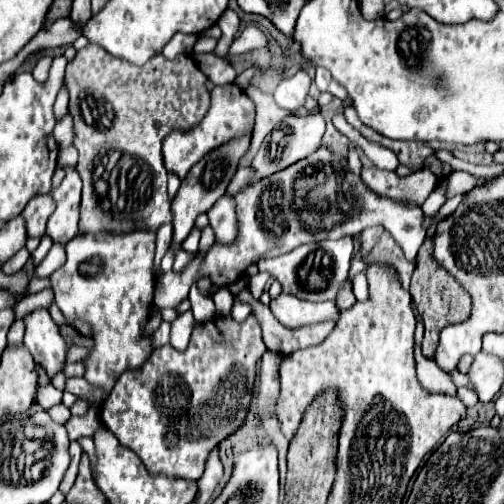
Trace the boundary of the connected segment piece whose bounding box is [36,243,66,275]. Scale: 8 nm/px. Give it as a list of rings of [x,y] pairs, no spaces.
[[[54,243],[52,249],[48,251],[46,259],[36,267],[36,273],[54,273],[56,269],[60,269],[64,265],[64,259],[66,259],[66,251],[60,243]]]

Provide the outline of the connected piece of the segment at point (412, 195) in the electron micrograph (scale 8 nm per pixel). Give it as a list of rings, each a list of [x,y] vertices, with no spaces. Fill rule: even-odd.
[[[362,167],[360,171],[364,183],[378,195],[406,201],[406,203],[418,203],[422,205],[424,199],[430,195],[430,191],[436,187],[438,177],[430,173],[428,169],[416,171],[408,177],[398,177],[392,171],[382,171],[378,167]]]

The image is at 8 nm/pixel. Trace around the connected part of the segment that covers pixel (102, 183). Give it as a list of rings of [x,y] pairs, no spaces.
[[[90,43],[76,53],[74,61],[66,67],[66,89],[70,95],[68,111],[74,121],[74,141],[78,149],[76,171],[82,177],[82,215],[80,227],[86,233],[128,233],[134,227],[156,231],[162,223],[172,219],[170,199],[166,193],[168,173],[162,163],[162,141],[172,129],[188,131],[196,127],[208,107],[210,93],[206,89],[208,77],[200,71],[192,55],[178,55],[176,59],[166,59],[162,53],[154,55],[146,65],[136,67],[124,59],[118,59]]]

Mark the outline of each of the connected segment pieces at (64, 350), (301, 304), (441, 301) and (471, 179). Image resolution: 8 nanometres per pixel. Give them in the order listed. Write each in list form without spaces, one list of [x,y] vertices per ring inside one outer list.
[[[38,309],[26,315],[24,321],[26,321],[24,345],[32,353],[36,365],[40,365],[46,371],[48,379],[52,381],[54,375],[64,369],[70,345],[46,309]]]
[[[280,295],[278,299],[270,301],[270,311],[288,329],[306,327],[340,317],[340,311],[332,301],[308,303],[292,295]]]
[[[428,237],[422,243],[422,247],[416,255],[416,269],[412,273],[410,295],[412,295],[416,311],[420,313],[422,321],[424,321],[424,327],[426,327],[424,341],[422,341],[422,353],[426,359],[434,359],[440,331],[452,323],[462,323],[464,319],[468,319],[472,301],[470,301],[470,295],[460,287],[460,283],[448,271],[444,271],[444,267],[440,267],[436,263],[436,259],[432,255],[432,237]]]
[[[454,171],[448,175],[448,197],[460,195],[460,193],[468,193],[472,191],[476,185],[488,185],[490,179],[476,179],[474,175],[466,173],[466,171]]]

